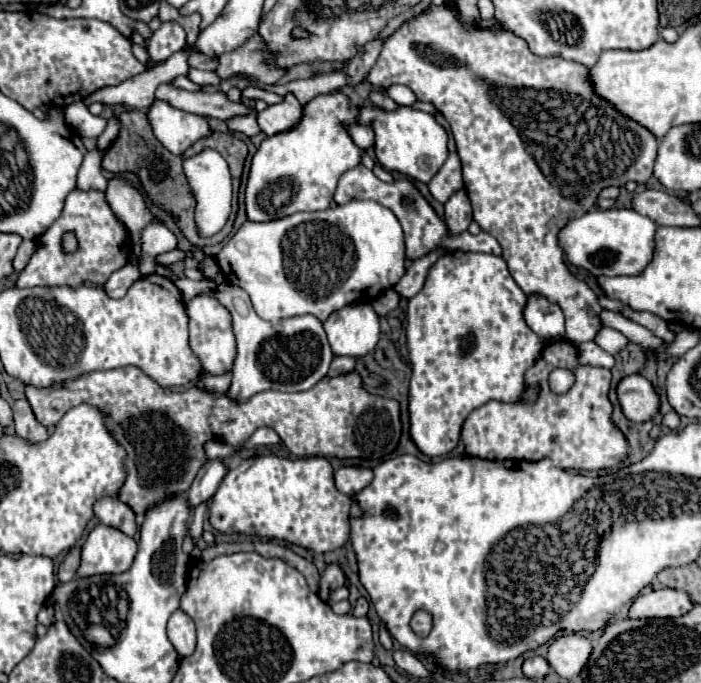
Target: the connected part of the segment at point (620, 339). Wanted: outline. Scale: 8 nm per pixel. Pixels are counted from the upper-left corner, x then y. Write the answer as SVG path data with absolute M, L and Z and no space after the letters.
M601 327L599 329L599 335L595 337L595 343L601 347L601 349L605 349L607 353L617 353L619 349L623 349L625 345L627 345L627 337L625 335L621 335L619 331L615 331L615 329L609 329L609 327Z

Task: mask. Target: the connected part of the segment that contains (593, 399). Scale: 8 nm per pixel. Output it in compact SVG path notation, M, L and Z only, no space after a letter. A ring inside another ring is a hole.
M547 341L543 347L541 357L535 361L531 369L525 373L527 385L537 383L541 387L541 395L533 405L505 405L497 401L489 401L481 405L479 409L471 411L471 415L465 419L461 429L461 441L465 443L467 455L481 457L481 459L527 459L527 461L539 461L543 457L549 457L557 467L561 469L585 469L585 471L599 471L607 467L619 465L627 457L627 439L621 433L621 429L611 421L613 405L609 401L609 389L611 389L611 371L591 365L579 363L579 349L567 341ZM553 369L571 369L575 373L575 383L567 393L553 393L549 389L549 373Z

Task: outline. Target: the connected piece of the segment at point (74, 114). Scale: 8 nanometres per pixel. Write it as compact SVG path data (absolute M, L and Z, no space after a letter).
M71 103L65 107L65 123L81 137L99 137L107 125L103 117L89 113L85 103Z

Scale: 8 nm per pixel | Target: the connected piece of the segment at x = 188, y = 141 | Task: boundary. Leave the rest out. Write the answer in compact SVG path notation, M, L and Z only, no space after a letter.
M155 101L147 113L155 137L175 155L181 155L197 139L211 135L207 119L203 116L177 111L165 101Z

